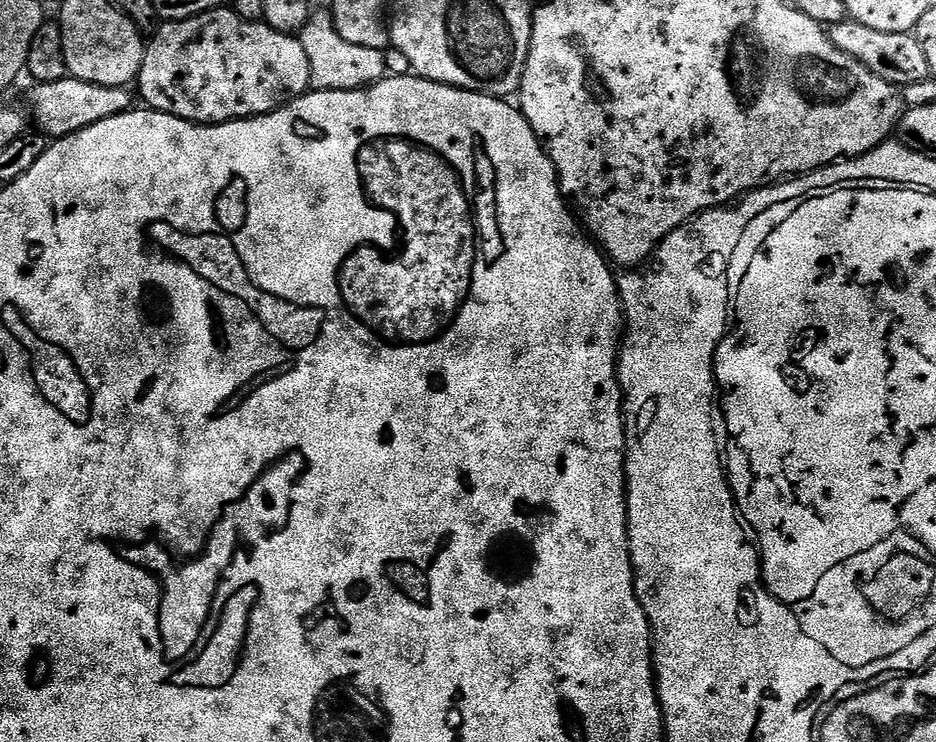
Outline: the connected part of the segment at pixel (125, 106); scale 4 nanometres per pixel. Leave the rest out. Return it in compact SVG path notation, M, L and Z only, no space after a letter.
M65 78L49 84L36 84L33 89L30 116L34 124L41 128L37 129L48 138L72 136L76 132L86 130L86 126L94 126L94 122L114 118L133 107L131 91L128 88L98 86Z

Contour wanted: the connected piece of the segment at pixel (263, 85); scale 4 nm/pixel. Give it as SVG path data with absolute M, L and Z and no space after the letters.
M221 6L211 12L203 12L201 16L164 22L155 32L156 37L147 41L138 77L140 96L145 100L141 101L154 112L174 114L201 126L224 124L228 120L247 120L250 116L263 116L297 100L309 91L312 84L310 58L306 58L300 39L274 30L263 22L243 20L231 7Z

